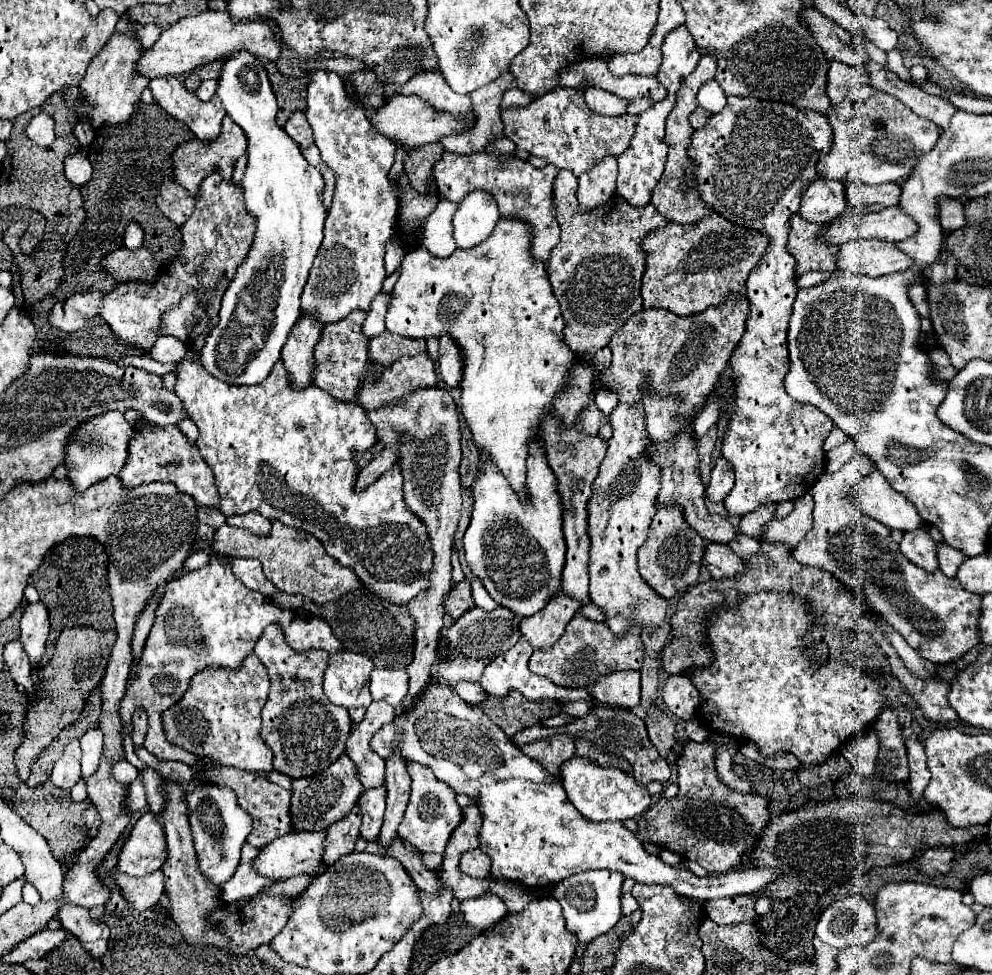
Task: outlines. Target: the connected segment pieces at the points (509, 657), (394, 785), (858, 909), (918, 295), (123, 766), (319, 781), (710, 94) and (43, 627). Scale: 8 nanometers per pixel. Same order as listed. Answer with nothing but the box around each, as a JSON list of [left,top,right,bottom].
[[480,638,592,702],[378,750,412,848],[816,894,876,948],[910,284,928,318],[112,760,136,784],[290,754,362,832],[698,80,726,114],[20,602,50,670]]

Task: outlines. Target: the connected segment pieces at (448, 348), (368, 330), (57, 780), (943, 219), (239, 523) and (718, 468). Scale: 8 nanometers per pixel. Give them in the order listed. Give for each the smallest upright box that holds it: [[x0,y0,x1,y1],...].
[[438,336,464,388],[364,292,390,338],[50,740,82,790],[938,198,964,232],[226,512,272,536],[706,458,734,502]]

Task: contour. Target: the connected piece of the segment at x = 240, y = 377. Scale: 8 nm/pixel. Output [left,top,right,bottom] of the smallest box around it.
[186,52,326,386]

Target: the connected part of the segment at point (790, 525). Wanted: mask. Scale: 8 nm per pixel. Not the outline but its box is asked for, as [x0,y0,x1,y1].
[760,493,814,548]

